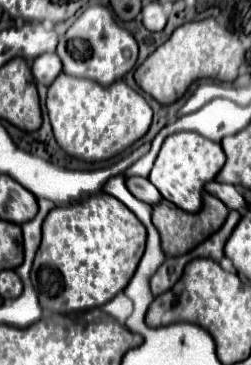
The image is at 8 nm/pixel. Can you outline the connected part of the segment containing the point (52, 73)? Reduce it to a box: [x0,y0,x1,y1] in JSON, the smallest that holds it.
[32,54,62,86]

